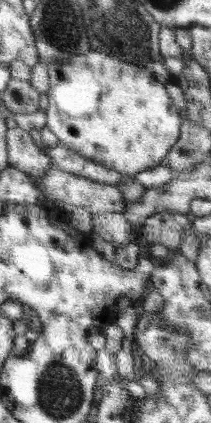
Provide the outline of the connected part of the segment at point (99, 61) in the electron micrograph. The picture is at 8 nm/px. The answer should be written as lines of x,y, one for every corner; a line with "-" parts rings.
90,50
84,55
76,55
69,57
68,60
61,60
58,64
47,64
47,72
49,75
49,90
47,93
48,110
45,112
45,127
48,128
56,138
58,138
59,144
66,146
66,149
74,150
79,155
85,156
98,164
102,164
106,166
106,168
120,172
122,175
134,176
136,173
156,167
163,163
168,151
170,151
178,141
183,120
179,114
179,110
169,98
166,86
158,82
151,68
141,68
141,66
121,60
117,56
108,55
105,52

